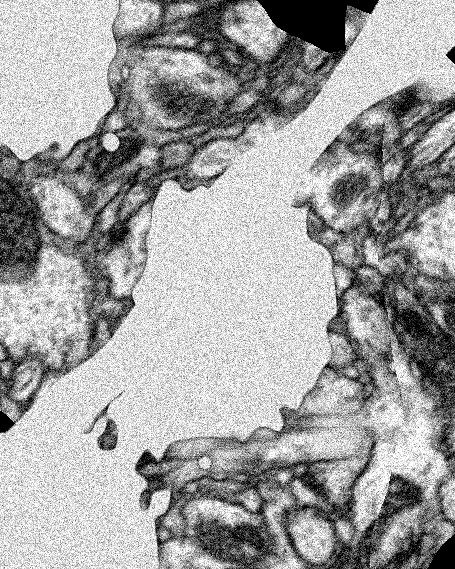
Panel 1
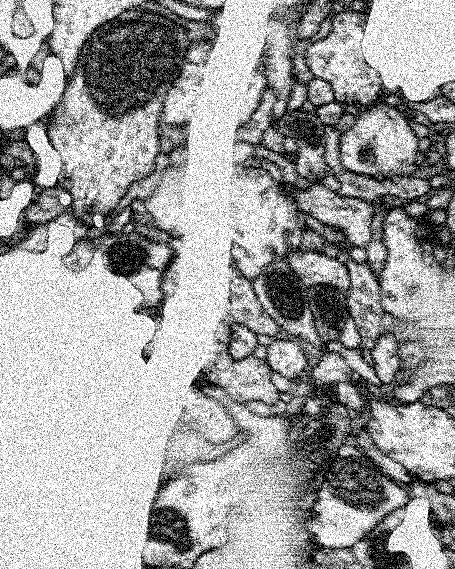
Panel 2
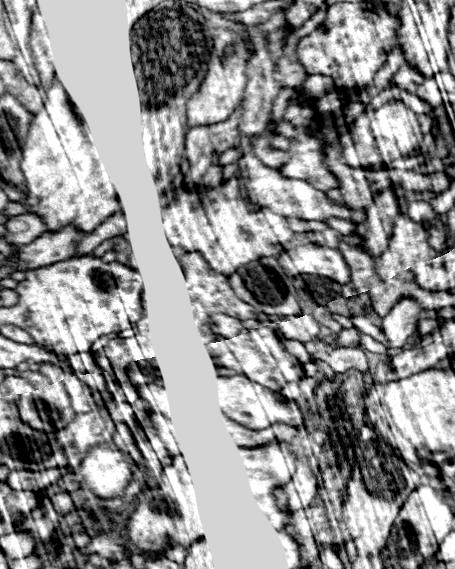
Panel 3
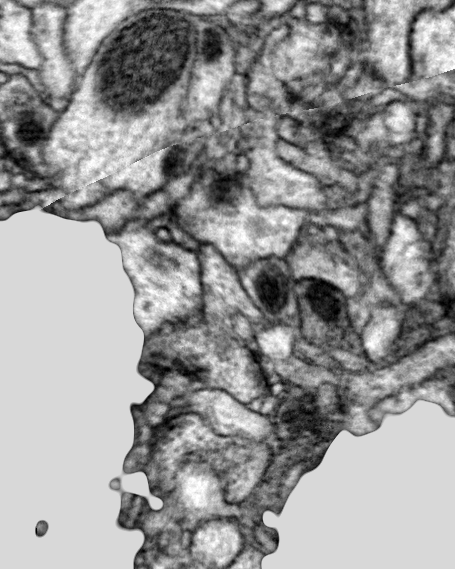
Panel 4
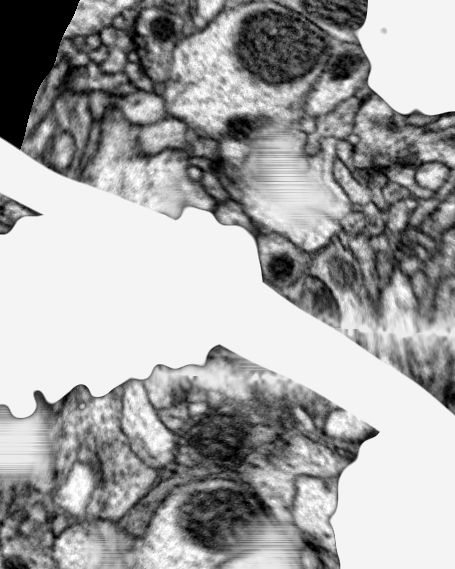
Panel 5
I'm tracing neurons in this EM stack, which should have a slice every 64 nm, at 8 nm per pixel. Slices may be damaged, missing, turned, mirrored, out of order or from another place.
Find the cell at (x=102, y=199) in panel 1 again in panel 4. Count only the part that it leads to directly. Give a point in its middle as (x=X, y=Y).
(x=295, y=155)

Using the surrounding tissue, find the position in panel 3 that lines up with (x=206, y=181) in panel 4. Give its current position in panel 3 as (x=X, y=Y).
(x=190, y=194)

